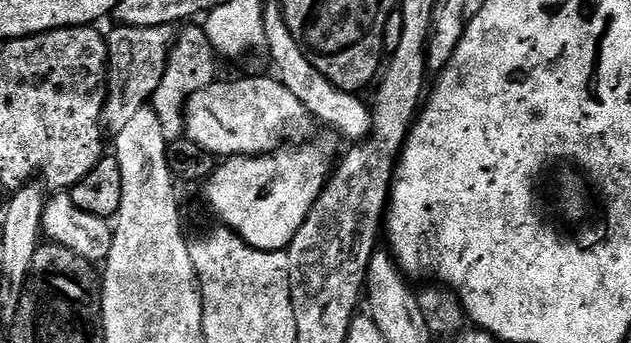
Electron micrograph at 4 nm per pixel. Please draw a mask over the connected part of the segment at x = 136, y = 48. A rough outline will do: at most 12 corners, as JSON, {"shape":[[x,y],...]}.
{"shape":[[170,25],[107,34],[107,132],[151,102],[178,36]]}

